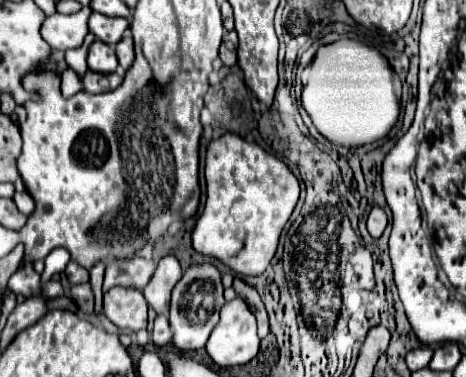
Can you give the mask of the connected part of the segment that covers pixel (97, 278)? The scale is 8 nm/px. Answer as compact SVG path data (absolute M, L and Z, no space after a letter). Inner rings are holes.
M97 262L97 266L93 266L89 270L91 274L91 284L93 284L93 292L95 292L95 298L97 298L97 304L95 304L95 312L101 312L101 284L103 284L103 272L105 272L105 264L103 262Z

